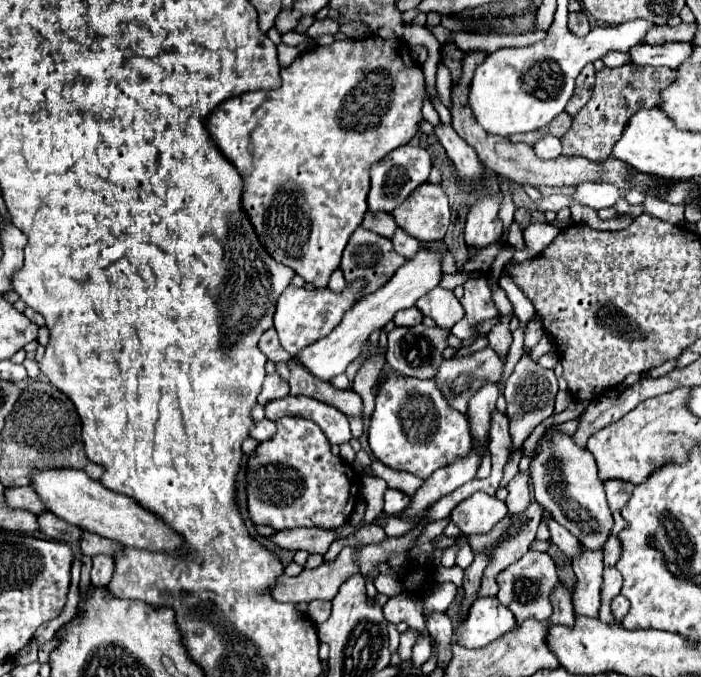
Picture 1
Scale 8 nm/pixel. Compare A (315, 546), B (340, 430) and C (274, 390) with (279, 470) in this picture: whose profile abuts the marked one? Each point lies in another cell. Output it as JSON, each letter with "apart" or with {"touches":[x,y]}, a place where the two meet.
{"A":{"touches":[306,527]},"B":{"touches":[311,420]},"C":"apart"}

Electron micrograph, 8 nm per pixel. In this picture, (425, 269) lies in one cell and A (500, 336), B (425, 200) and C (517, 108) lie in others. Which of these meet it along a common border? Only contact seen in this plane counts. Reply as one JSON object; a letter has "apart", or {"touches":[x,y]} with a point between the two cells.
{"A":"apart","B":{"touches":[432,240]},"C":"apart"}

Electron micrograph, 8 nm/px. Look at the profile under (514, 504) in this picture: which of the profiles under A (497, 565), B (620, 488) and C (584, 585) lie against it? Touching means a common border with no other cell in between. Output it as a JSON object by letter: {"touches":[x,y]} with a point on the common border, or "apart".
{"A":{"touches":[522,510]},"B":"apart","C":"apart"}

